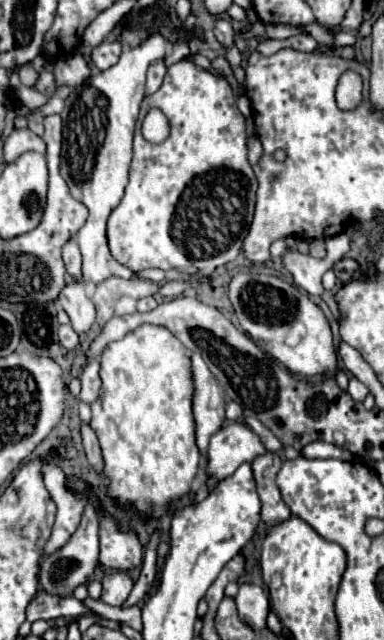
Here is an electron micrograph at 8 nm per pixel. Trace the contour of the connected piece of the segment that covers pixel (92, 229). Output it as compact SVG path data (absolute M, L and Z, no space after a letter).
M160 35L148 37L142 45L128 49L120 61L106 71L98 71L78 85L66 99L62 115L62 161L60 173L74 199L88 207L88 219L76 233L82 251L82 279L94 285L108 277L132 279L134 273L114 261L106 241L106 219L120 203L128 183L128 167L132 161L132 133L144 97L146 71L154 59L164 57L166 41Z

